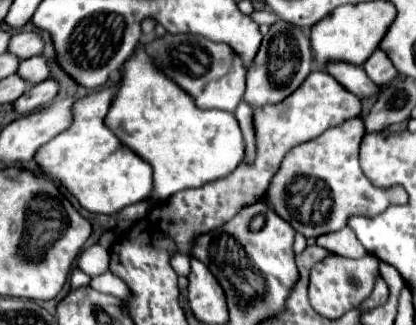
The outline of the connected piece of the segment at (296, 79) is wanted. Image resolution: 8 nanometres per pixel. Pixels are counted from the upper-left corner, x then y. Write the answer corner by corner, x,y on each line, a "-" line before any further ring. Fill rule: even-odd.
278,19
274,25
270,25
270,31
264,35
258,55
252,67
248,69
244,101
250,103
252,107
278,103
286,99
296,87
300,87
300,83
308,77
312,67
314,67
314,59
312,59
308,35
294,23

